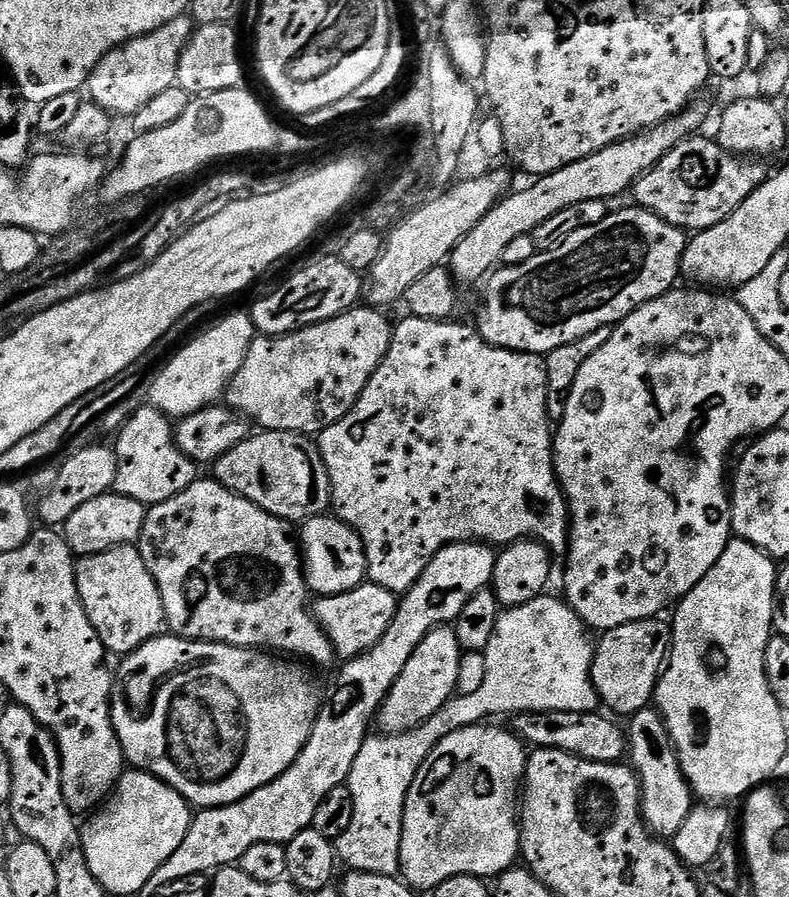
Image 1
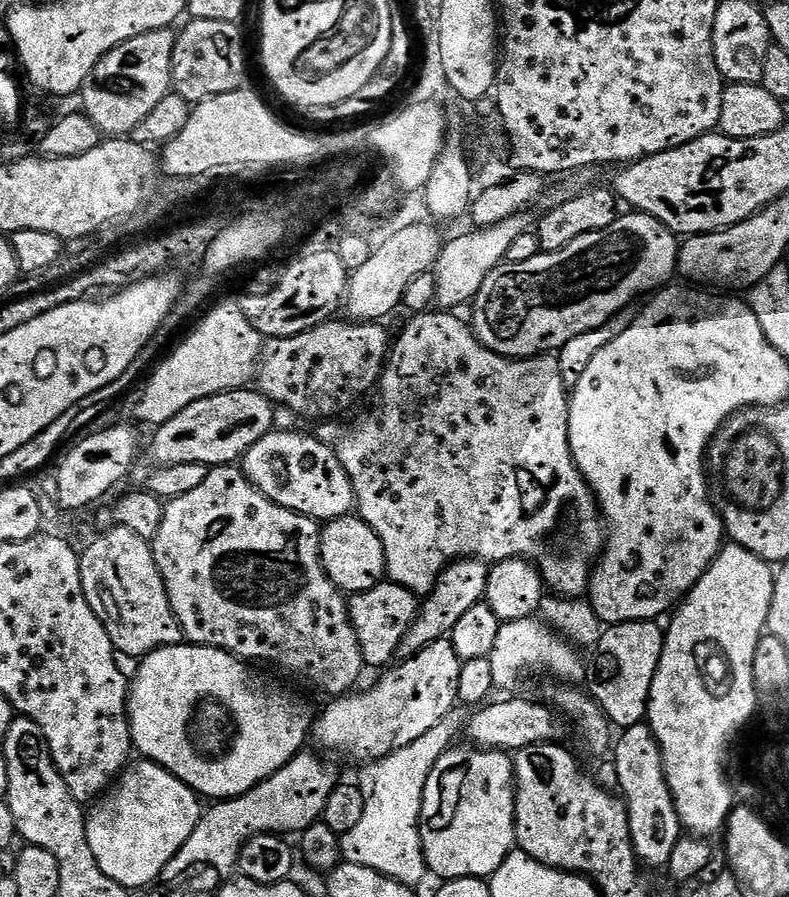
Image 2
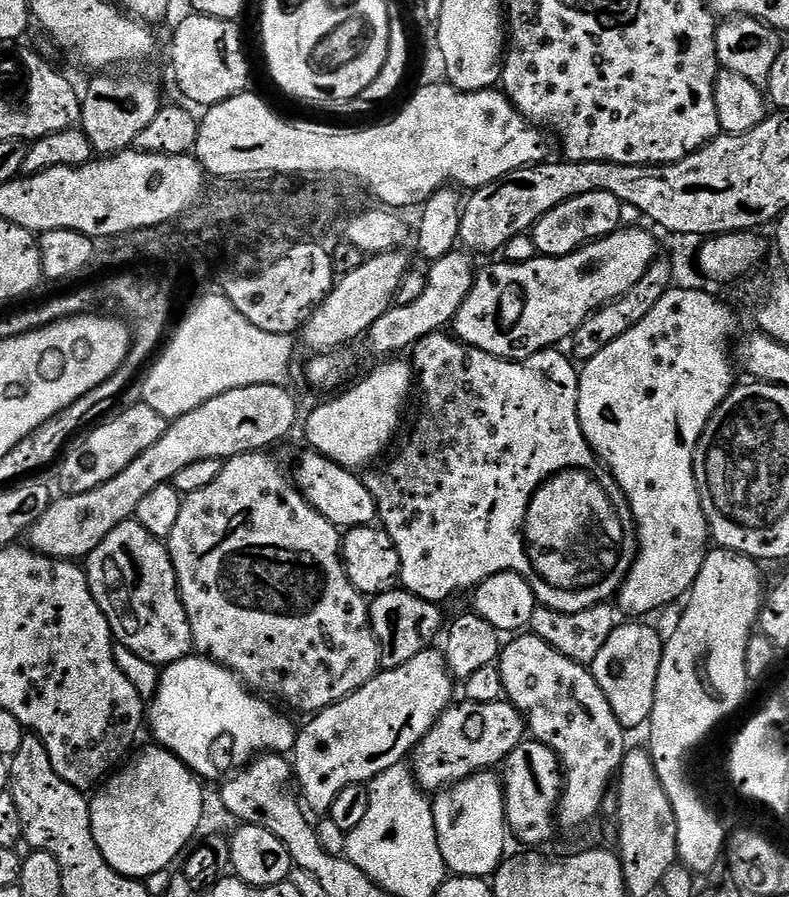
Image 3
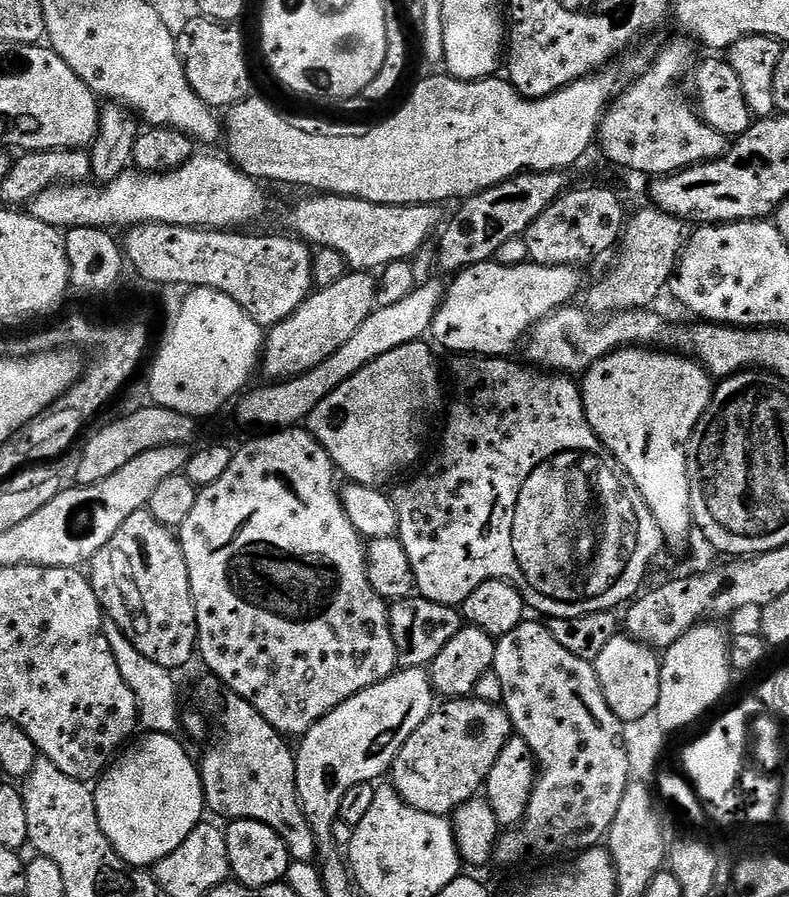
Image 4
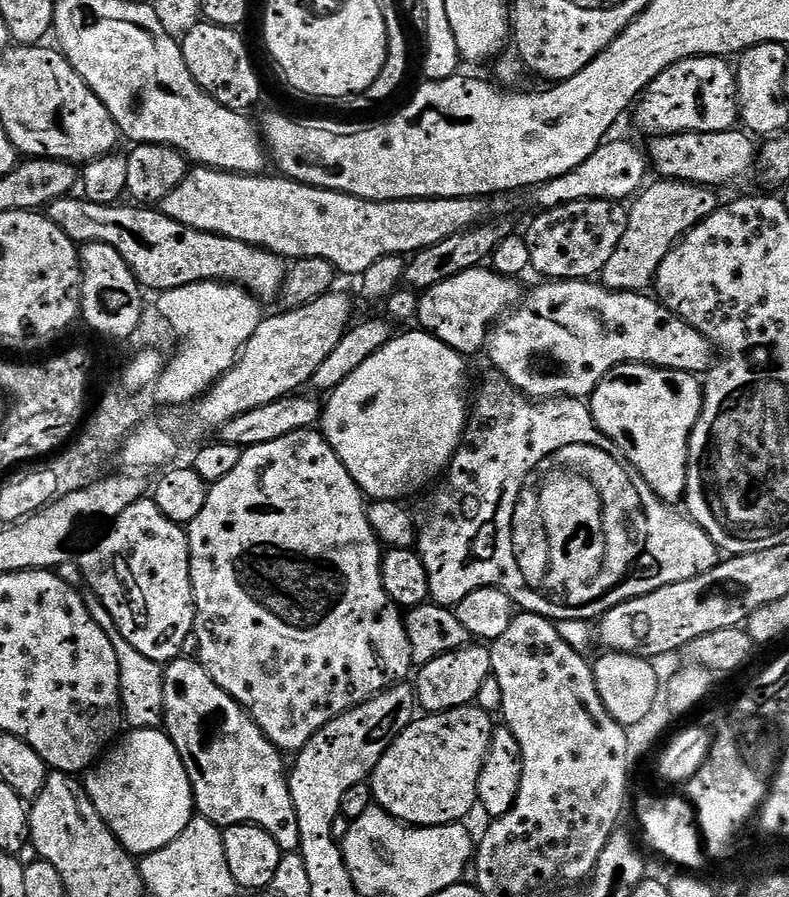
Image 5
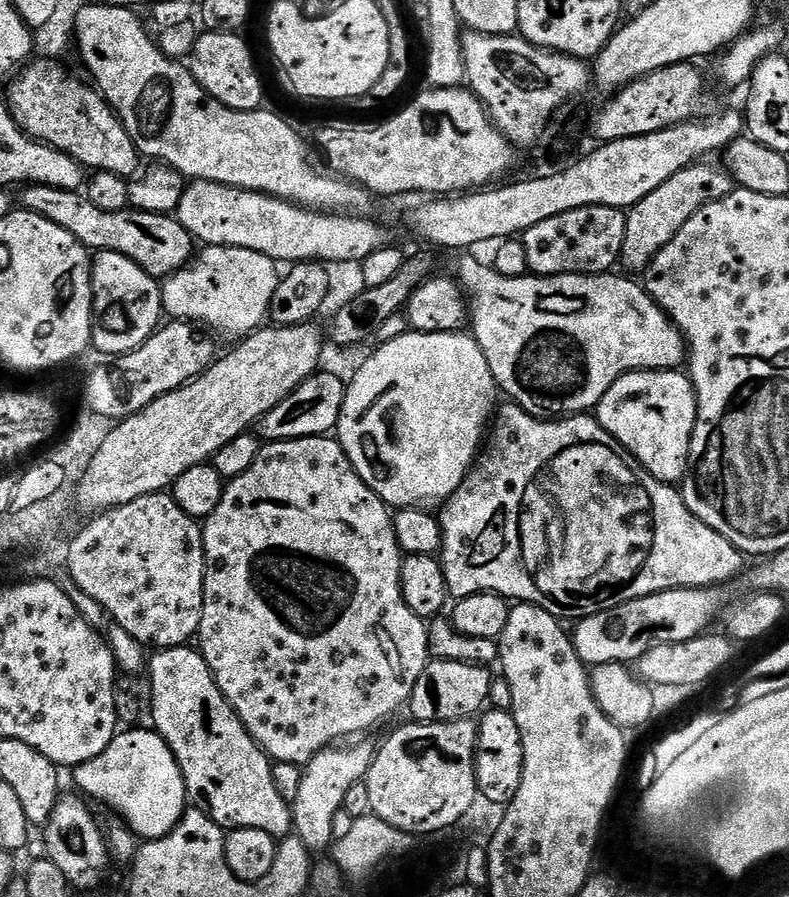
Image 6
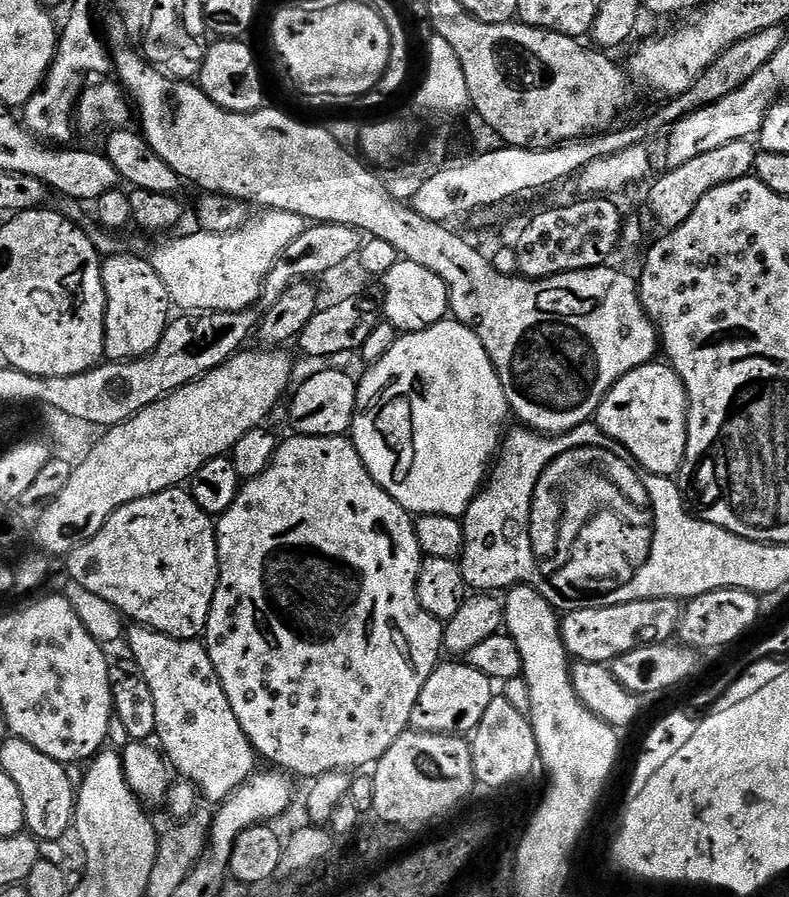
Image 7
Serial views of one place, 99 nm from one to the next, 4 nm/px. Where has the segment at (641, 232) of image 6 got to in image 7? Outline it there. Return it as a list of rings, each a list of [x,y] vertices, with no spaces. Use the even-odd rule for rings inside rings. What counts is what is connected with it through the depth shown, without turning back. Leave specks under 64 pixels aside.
[[[739,140],[721,146],[718,150],[710,150],[710,154],[701,154],[691,162],[682,162],[682,166],[664,170],[648,192],[648,208],[652,211],[653,218],[664,230],[682,226],[682,222],[686,222],[686,218],[694,214],[694,206],[698,206],[698,202],[703,196],[710,194],[714,186],[753,175],[757,155],[758,148],[752,140]]]

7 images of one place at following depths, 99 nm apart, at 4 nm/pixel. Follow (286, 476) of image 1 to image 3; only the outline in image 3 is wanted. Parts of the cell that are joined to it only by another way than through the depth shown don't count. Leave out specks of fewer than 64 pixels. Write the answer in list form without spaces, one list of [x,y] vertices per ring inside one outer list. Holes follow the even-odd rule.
[[[304,450],[296,464],[295,487],[333,526],[341,530],[367,528],[377,523],[376,503],[366,490],[363,479],[353,469],[343,468],[338,462],[323,456],[321,452]]]

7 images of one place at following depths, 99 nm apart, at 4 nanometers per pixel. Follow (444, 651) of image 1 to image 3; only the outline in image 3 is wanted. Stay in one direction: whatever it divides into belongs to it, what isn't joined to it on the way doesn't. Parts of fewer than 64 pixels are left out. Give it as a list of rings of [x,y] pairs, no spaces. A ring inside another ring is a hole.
[[[429,646],[414,654],[410,662],[397,668],[385,668],[376,673],[374,679],[366,682],[357,692],[351,692],[345,700],[339,700],[328,708],[315,713],[305,728],[299,729],[294,749],[294,780],[300,783],[299,795],[309,809],[328,814],[334,798],[347,784],[367,785],[382,770],[401,763],[420,743],[420,739],[436,724],[436,720],[453,703],[452,684],[454,677],[448,670],[443,651]]]

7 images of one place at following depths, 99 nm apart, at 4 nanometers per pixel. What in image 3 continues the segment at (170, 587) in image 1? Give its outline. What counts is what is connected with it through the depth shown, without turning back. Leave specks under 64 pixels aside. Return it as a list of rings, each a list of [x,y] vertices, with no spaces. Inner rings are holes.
[[[261,450],[232,456],[224,461],[218,478],[214,478],[210,486],[202,486],[202,490],[194,490],[181,499],[178,522],[166,543],[176,571],[182,606],[190,622],[193,649],[199,655],[207,656],[223,668],[235,672],[251,691],[263,694],[281,705],[289,704],[300,712],[315,714],[339,700],[345,700],[351,692],[357,692],[362,686],[366,686],[366,682],[375,678],[376,673],[381,671],[380,644],[376,640],[376,635],[372,633],[371,622],[368,621],[369,601],[353,586],[344,569],[344,557],[340,554],[341,529],[333,526],[326,518],[322,518],[322,514],[314,510],[310,502],[306,502],[300,489],[294,486],[289,477],[288,480],[284,477],[283,470],[268,455],[267,451]]]

